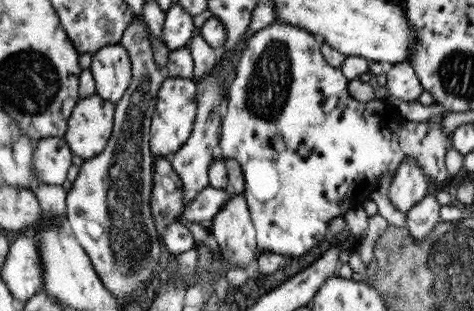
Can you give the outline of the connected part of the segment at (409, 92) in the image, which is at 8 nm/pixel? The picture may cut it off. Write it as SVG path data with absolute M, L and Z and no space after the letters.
M408 62L393 64L385 74L387 95L391 97L393 104L397 102L416 101L421 94L421 85L417 80L412 67Z

